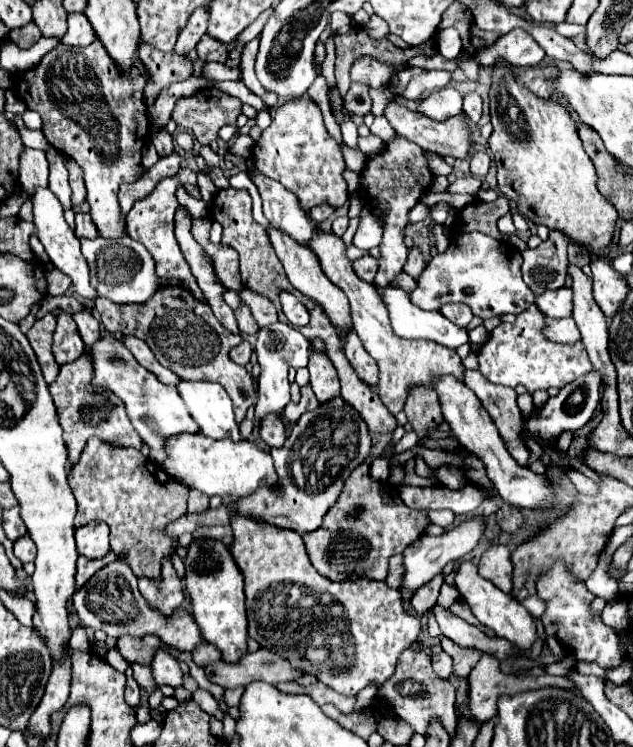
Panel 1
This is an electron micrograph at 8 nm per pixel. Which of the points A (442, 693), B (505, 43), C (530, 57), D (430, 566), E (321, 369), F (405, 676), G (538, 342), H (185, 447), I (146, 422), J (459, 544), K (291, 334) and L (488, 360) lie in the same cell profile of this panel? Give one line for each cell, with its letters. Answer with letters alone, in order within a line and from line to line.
A F
B C
D J
E
G L
H
I
K

